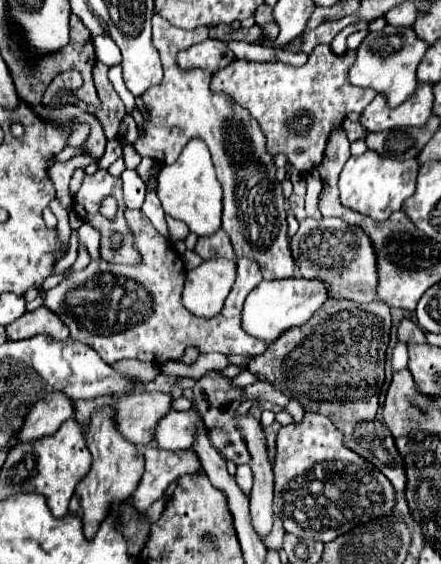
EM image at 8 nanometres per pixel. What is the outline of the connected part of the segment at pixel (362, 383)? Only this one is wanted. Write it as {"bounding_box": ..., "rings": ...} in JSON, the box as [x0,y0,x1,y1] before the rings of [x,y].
{"bounding_box":[246,299,406,495],"rings":[[[348,299],[330,301],[334,303],[330,305],[330,311],[326,311],[326,315],[314,315],[306,325],[292,327],[286,333],[282,333],[280,339],[276,339],[276,343],[272,343],[262,355],[254,357],[246,369],[258,375],[262,381],[272,383],[284,395],[296,399],[304,407],[304,411],[326,415],[344,433],[344,445],[362,455],[364,459],[368,459],[372,465],[376,465],[390,479],[396,493],[404,495],[406,471],[404,461],[400,459],[400,451],[396,449],[396,443],[388,427],[384,427],[382,423],[372,423],[376,419],[378,397],[384,385],[384,359],[390,337],[390,307],[380,301],[374,303],[352,303]]]}

